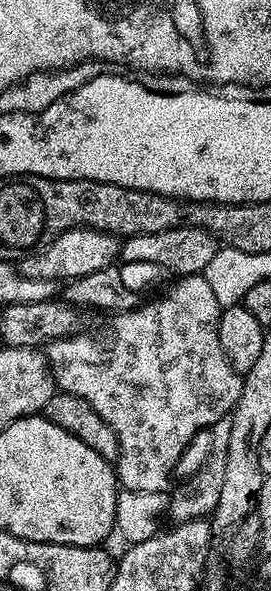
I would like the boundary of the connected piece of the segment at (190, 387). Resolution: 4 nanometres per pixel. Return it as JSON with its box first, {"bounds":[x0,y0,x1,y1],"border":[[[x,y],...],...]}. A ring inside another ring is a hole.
{"bounds":[46,273,244,493],"border":[[[199,273],[180,275],[175,280],[176,282],[169,287],[165,297],[156,297],[153,301],[146,302],[145,305],[140,303],[135,308],[124,312],[113,312],[109,316],[109,321],[97,333],[77,331],[71,337],[49,341],[46,346],[48,365],[52,368],[52,377],[56,381],[57,390],[86,399],[86,403],[90,403],[90,407],[94,407],[94,411],[98,411],[98,415],[102,415],[102,419],[106,419],[106,423],[110,423],[114,435],[118,435],[120,453],[114,462],[116,480],[125,490],[134,492],[164,493],[173,484],[172,472],[175,471],[180,456],[187,451],[188,444],[195,439],[196,432],[204,428],[207,430],[216,422],[225,420],[231,414],[232,408],[236,406],[240,398],[240,391],[244,386],[241,374],[236,373],[234,367],[230,367],[230,363],[222,351],[222,343],[218,343],[218,319],[222,307],[218,303],[218,299],[214,299],[214,291],[210,288],[210,283],[206,283],[206,279]]]}

